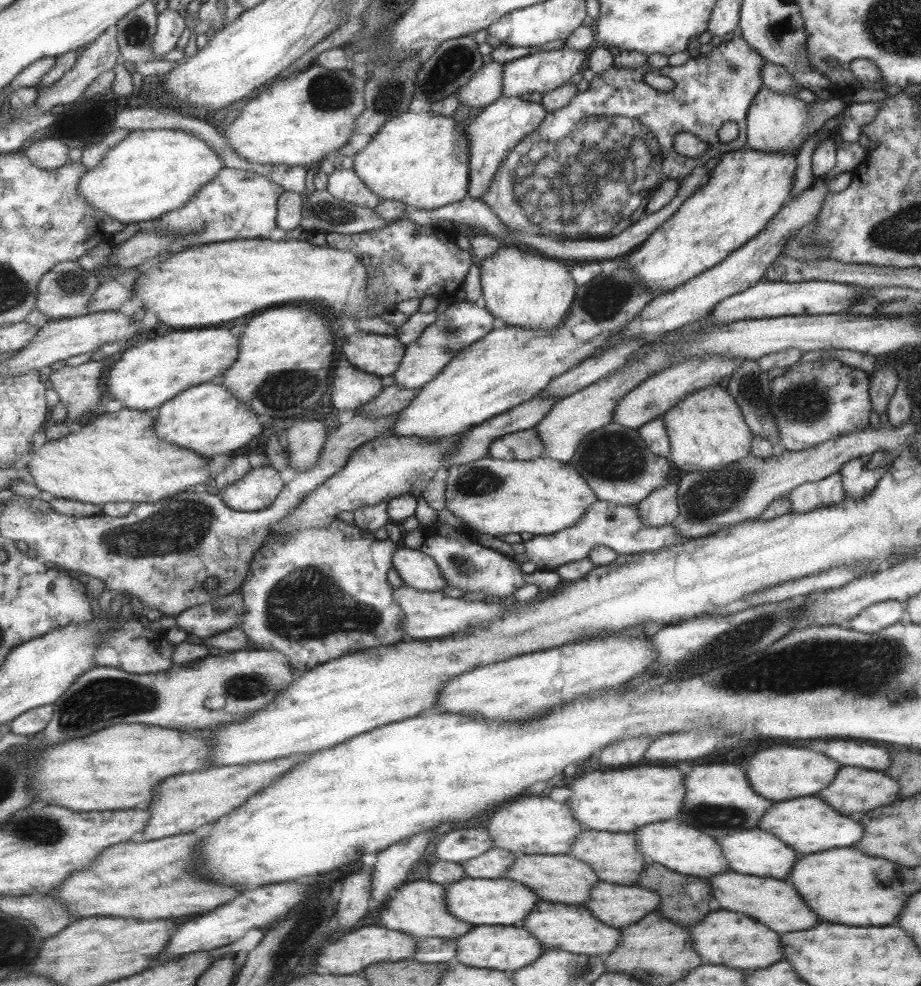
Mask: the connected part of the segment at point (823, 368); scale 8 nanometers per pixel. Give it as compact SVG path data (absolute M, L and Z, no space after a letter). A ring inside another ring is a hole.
M828 359L824 363L822 361L799 363L798 366L790 367L781 376L770 380L772 393L768 402L770 402L770 412L776 418L782 449L801 451L818 446L824 441L866 429L872 411L869 393L871 375L864 369L847 365L838 359Z

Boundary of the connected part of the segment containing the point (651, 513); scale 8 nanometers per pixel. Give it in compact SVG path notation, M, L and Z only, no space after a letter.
M670 479L667 484L654 488L650 494L647 494L646 499L636 504L639 509L641 520L648 527L661 527L673 525L677 523L679 518L678 513L678 482Z

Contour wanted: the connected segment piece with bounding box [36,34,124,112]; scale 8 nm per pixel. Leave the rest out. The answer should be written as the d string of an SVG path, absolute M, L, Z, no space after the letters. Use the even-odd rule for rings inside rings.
M104 34L99 40L96 40L95 44L92 44L90 48L86 49L77 61L77 66L72 71L69 71L56 85L41 92L36 109L42 109L42 111L48 112L52 110L52 108L60 106L60 104L65 105L78 102L78 100L81 100L82 96L88 92L88 88L94 84L96 78L100 78L104 72L116 69L116 64L118 64L118 60L122 58L122 55L124 54L118 34L117 36Z

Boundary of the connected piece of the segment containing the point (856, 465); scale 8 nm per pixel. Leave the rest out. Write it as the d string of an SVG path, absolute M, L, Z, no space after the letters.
M854 458L840 468L843 488L847 497L862 499L877 488L879 478L884 474L884 463L873 470L866 468L867 458Z

